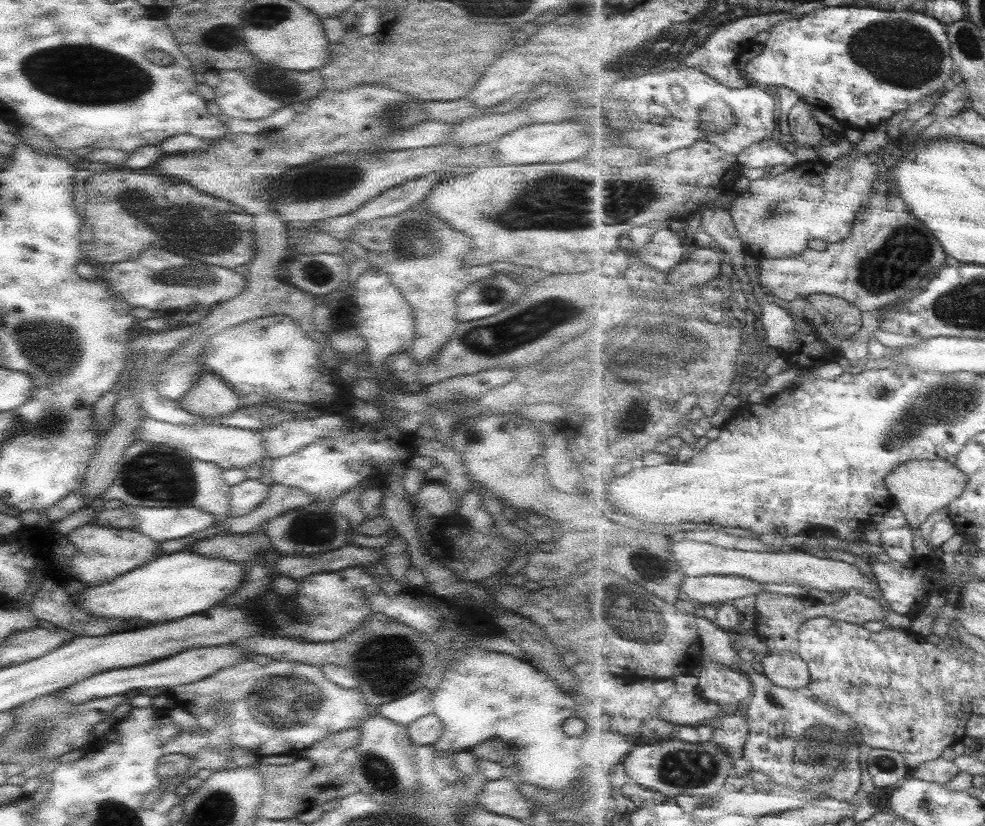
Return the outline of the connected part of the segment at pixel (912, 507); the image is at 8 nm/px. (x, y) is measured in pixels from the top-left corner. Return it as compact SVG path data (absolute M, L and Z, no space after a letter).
M912 460L896 469L886 484L897 498L898 506L906 513L910 528L915 529L930 516L937 516L942 508L948 508L962 498L968 488L968 476L948 460Z

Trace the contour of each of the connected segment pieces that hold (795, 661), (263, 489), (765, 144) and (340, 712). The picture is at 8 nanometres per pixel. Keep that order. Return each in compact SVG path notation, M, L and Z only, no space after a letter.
M773 651L761 657L765 675L778 687L796 691L811 687L811 670L799 653Z
M244 480L240 484L231 487L231 505L230 512L226 517L244 516L249 512L256 510L269 496L271 484L262 484L260 480Z
M769 139L758 142L739 154L739 161L748 168L771 169L774 166L782 166L788 162L793 151L784 148L782 143Z
M246 660L236 666L223 668L220 672L198 682L173 687L169 694L174 706L190 712L204 730L212 730L218 724L217 716L212 711L214 705L219 700L229 702L233 742L254 753L258 758L299 754L308 746L326 738L330 733L340 732L340 729L359 728L360 723L367 719L372 710L360 688L342 688L328 680L322 667L290 660L276 660L268 665Z

